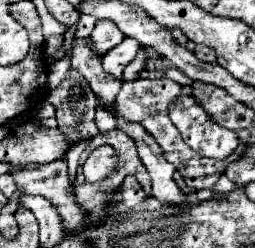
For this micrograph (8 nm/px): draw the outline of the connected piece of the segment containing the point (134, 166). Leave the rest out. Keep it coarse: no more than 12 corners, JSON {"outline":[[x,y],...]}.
{"outline":[[118,128],[98,134],[88,148],[108,144],[118,170],[134,174],[148,192],[148,172],[132,138]]}

